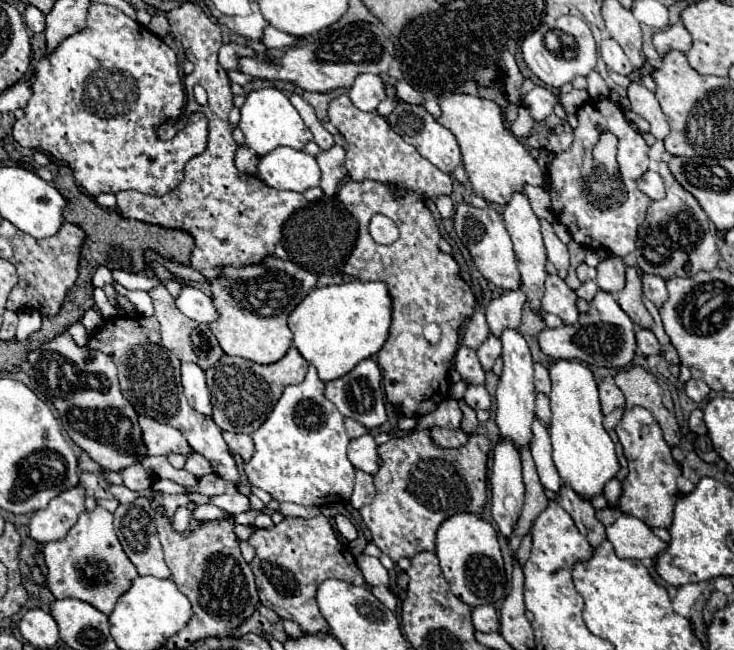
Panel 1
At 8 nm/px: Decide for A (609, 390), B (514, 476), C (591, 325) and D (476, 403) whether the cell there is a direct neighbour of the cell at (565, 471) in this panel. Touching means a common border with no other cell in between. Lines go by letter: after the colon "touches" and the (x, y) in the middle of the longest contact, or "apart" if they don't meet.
A: touches (599, 401)
B: apart
C: touches (571, 360)
D: apart

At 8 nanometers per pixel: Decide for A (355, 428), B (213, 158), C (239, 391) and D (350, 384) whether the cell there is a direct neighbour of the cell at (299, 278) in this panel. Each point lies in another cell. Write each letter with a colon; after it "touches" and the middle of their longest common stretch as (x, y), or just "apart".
A: apart
B: touches (242, 266)
C: touches (258, 362)
D: apart

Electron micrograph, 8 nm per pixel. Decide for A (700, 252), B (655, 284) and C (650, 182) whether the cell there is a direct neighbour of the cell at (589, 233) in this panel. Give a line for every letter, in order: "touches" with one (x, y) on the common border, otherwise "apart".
A: touches (646, 212)
B: apart
C: touches (641, 189)

